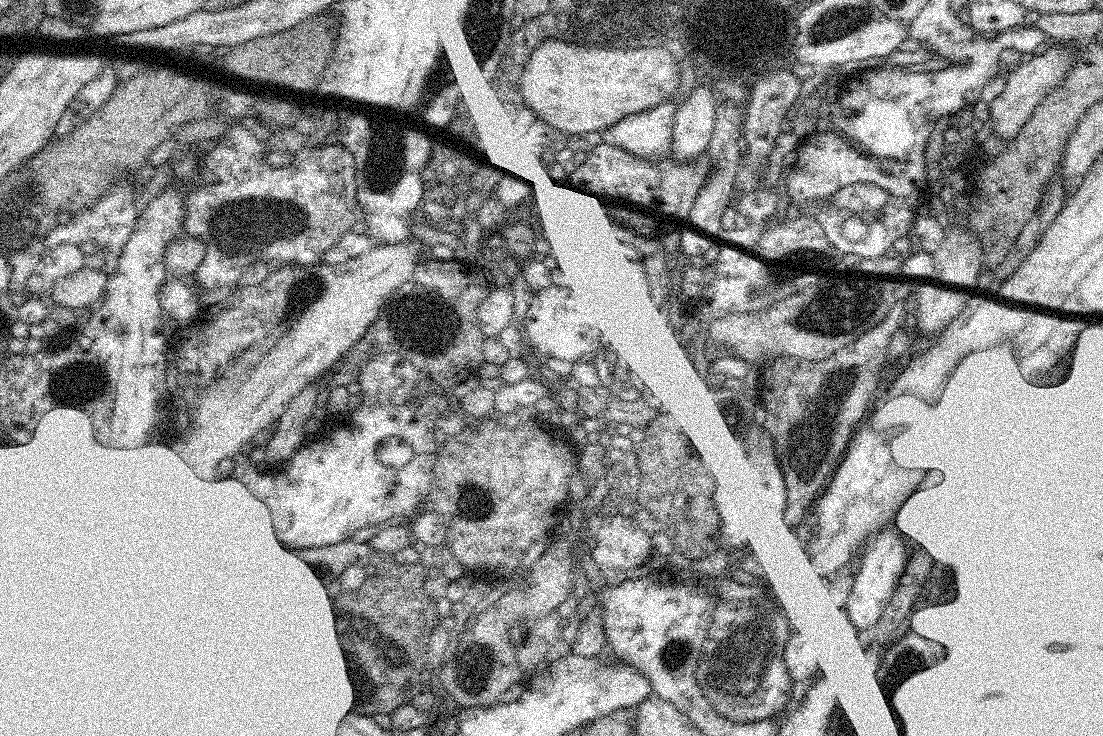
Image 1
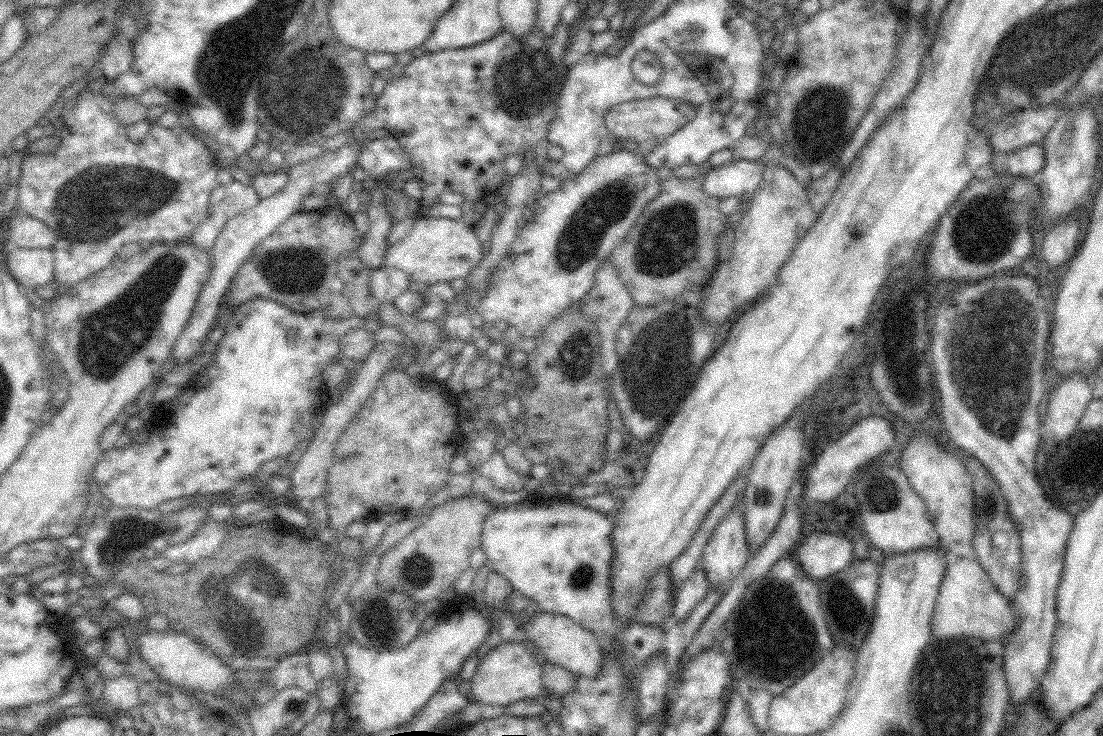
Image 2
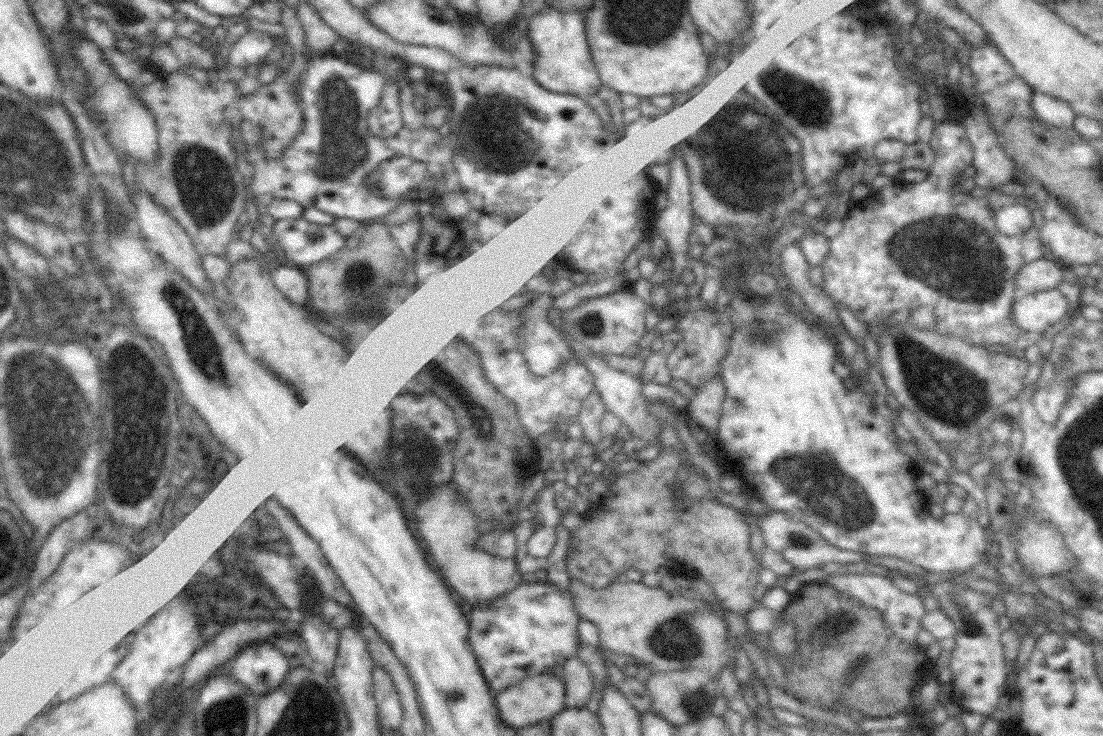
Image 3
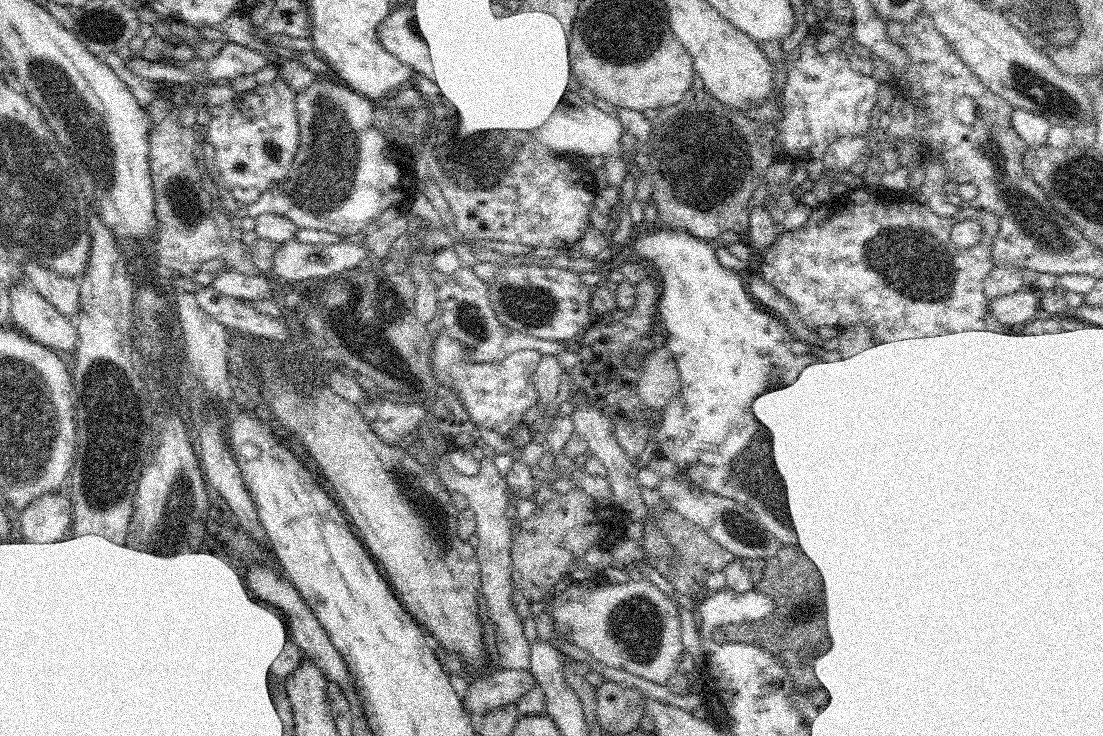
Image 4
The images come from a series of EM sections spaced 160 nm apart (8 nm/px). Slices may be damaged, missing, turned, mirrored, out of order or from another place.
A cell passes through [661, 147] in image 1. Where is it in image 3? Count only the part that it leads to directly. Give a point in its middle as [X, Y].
[565, 66]

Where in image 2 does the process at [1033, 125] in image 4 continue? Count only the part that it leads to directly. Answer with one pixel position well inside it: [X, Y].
[13, 36]

